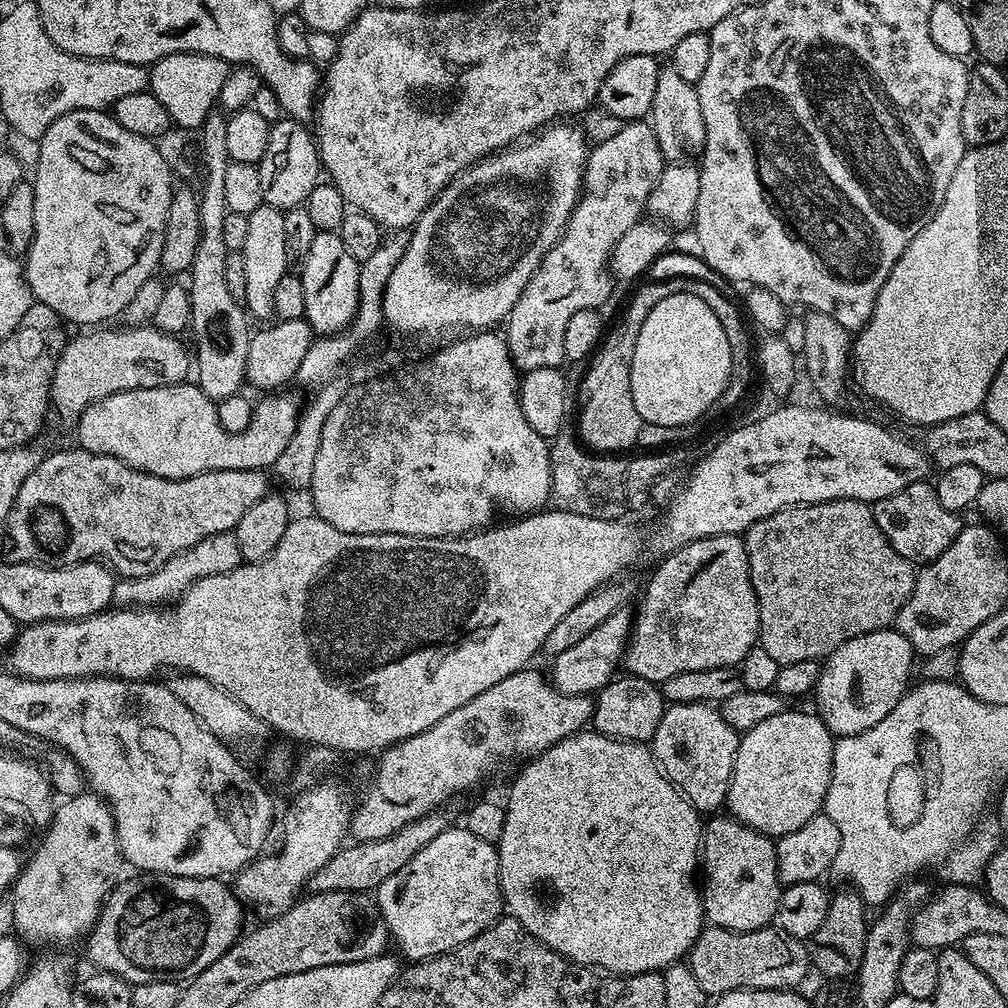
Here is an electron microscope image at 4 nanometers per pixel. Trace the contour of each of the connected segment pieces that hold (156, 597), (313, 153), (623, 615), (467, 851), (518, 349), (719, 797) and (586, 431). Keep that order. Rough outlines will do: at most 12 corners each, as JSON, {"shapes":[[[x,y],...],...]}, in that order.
{"shapes":[[[235,531],[202,538],[154,574],[121,579],[120,606],[160,606],[240,567]],[[301,121],[272,125],[259,162],[272,208],[304,206],[320,150]],[[631,611],[610,614],[555,657],[552,683],[595,694],[621,667]],[[449,826],[375,889],[419,962],[501,919],[497,845]],[[651,123],[595,145],[568,227],[506,317],[521,373],[603,309],[612,248],[666,161]],[[711,704],[665,707],[650,751],[701,814],[725,807],[741,733]],[[642,324],[624,350],[605,331],[584,376],[578,436],[596,454],[637,447],[630,386]]]}

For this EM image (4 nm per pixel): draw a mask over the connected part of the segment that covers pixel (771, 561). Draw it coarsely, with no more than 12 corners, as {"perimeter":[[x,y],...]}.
{"perimeter":[[872,505],[784,508],[742,539],[780,665],[889,627],[917,569]]}

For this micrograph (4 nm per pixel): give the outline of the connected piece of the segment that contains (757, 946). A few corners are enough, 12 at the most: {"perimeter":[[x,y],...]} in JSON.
{"perimeter":[[708,926],[686,963],[708,998],[796,990],[810,948]]}

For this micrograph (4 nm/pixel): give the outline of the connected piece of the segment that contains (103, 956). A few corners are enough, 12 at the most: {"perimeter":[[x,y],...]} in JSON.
{"perimeter":[[223,879],[117,883],[87,937],[101,972],[187,982],[240,939]]}

